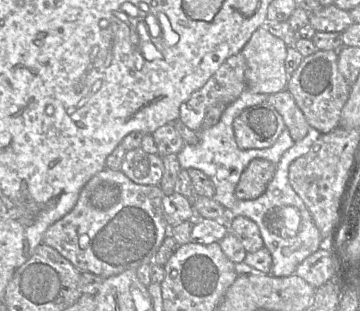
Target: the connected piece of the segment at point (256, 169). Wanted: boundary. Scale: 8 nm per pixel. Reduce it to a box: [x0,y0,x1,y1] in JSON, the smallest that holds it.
[235,159,276,200]

